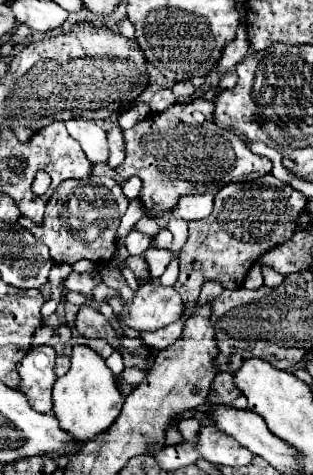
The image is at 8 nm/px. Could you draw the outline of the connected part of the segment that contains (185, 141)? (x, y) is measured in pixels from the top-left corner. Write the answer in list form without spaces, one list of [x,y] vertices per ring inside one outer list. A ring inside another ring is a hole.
[[[197,99],[191,103],[175,103],[161,113],[153,113],[125,133],[125,161],[115,171],[123,181],[137,175],[143,181],[139,201],[147,217],[157,217],[161,211],[177,207],[179,197],[195,195],[195,183],[223,187],[229,183],[255,181],[271,173],[273,163],[267,157],[255,155],[233,133],[221,133],[213,125],[213,103]]]

